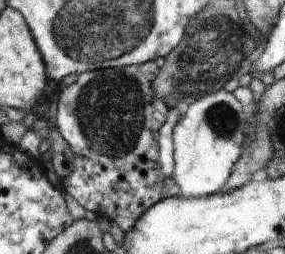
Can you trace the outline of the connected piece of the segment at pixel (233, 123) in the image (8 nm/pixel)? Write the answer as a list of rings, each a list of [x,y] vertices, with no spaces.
[[[223,88],[195,100],[186,109],[173,131],[175,166],[171,177],[179,185],[178,196],[204,198],[225,187],[247,140],[249,121],[242,106],[235,94]]]

